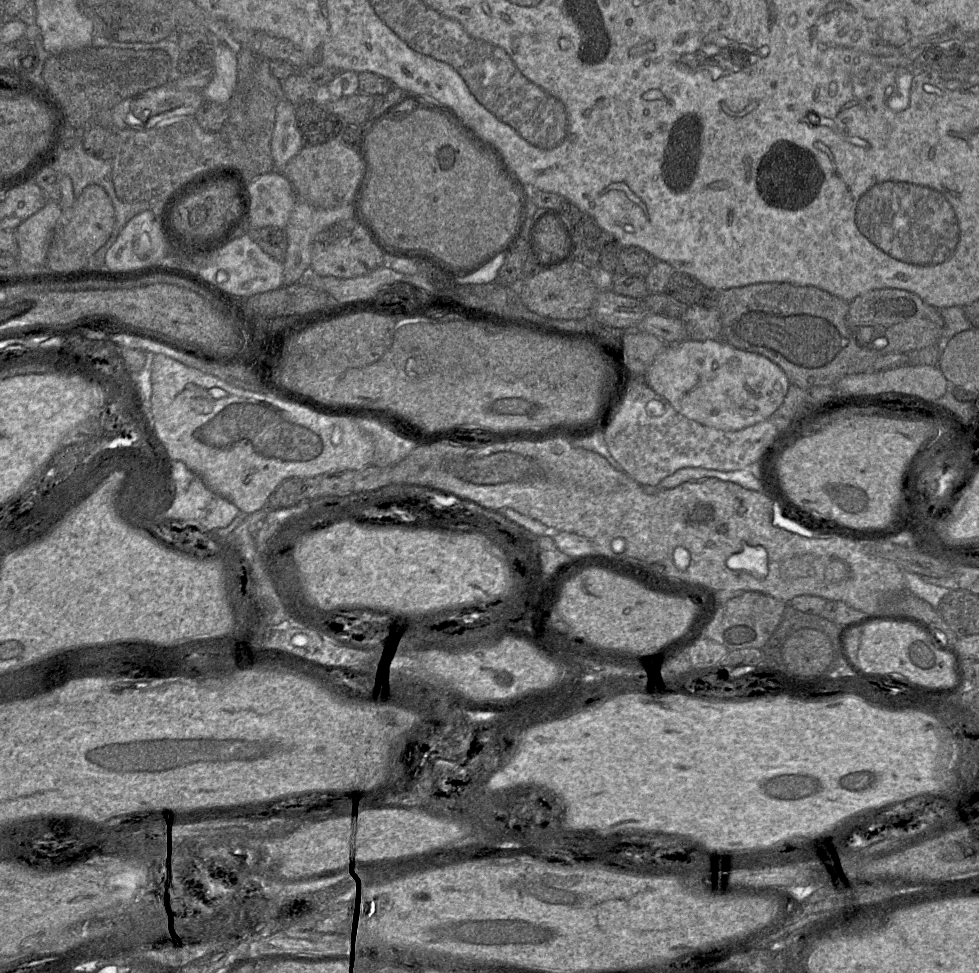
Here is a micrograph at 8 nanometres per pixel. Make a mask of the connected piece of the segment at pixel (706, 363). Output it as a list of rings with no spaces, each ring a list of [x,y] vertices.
[[[686,339],[677,344],[667,344],[647,370],[645,382],[686,418],[726,431],[741,430],[768,420],[783,403],[790,386],[787,375],[777,364],[761,354],[735,348],[722,339]]]

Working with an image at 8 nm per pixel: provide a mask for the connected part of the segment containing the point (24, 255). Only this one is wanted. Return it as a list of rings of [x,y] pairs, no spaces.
[[[48,201],[37,213],[23,221],[15,230],[18,257],[31,265],[44,265],[51,232],[62,215],[59,202]]]

